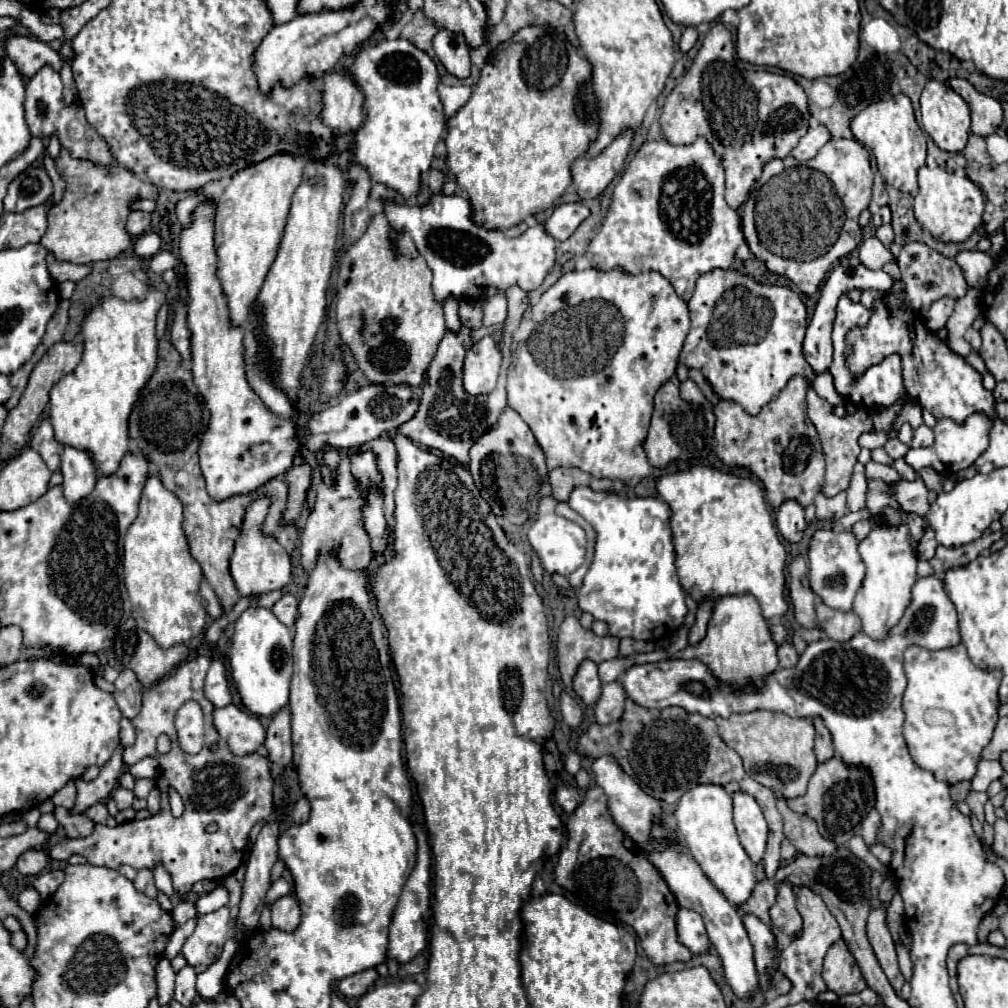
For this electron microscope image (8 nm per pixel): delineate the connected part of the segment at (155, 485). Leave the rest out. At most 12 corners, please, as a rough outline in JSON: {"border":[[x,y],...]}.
{"border":[[148,476],[124,540],[132,618],[162,648],[204,632],[182,502]]}

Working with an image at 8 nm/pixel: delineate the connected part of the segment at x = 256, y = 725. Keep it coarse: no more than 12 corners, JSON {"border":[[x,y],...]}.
{"border":[[234,704],[214,710],[214,728],[236,756],[264,742],[255,715]]}

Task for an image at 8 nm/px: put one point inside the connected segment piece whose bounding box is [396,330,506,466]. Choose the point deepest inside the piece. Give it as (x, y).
(449, 420)

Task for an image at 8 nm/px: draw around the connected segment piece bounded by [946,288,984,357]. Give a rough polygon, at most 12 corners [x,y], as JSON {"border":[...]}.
{"border":[[969,288],[948,318],[946,344],[962,357],[972,352],[962,336],[984,306]]}

